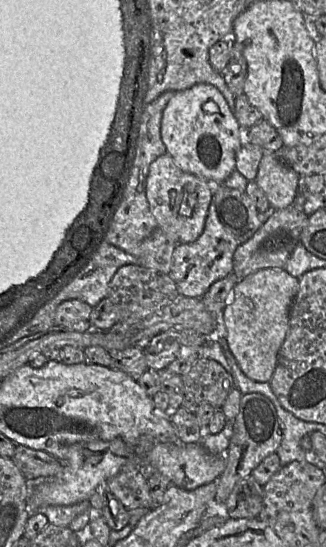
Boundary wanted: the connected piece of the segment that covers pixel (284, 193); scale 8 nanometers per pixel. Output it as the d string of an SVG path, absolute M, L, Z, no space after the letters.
M264 153L254 181L264 192L273 210L293 205L300 176L276 154Z

